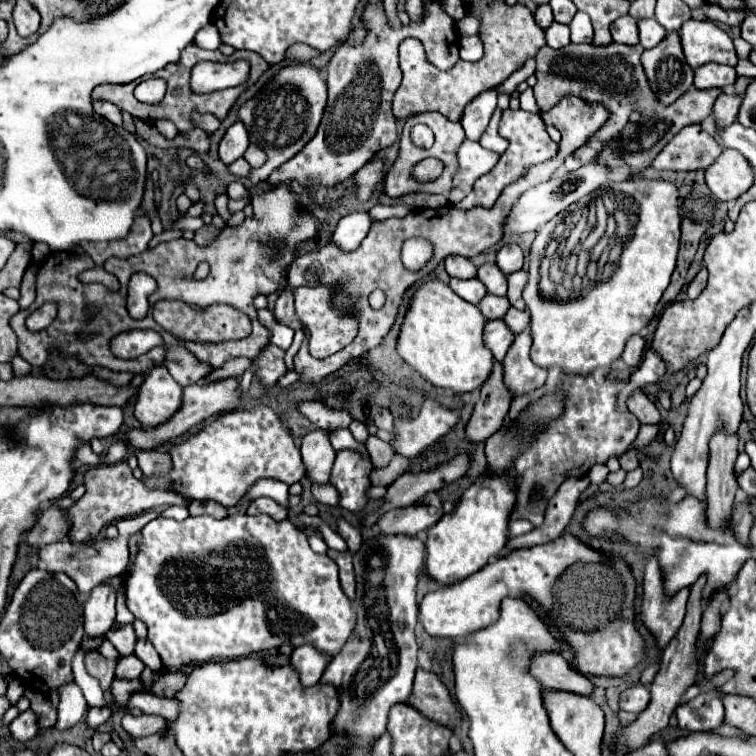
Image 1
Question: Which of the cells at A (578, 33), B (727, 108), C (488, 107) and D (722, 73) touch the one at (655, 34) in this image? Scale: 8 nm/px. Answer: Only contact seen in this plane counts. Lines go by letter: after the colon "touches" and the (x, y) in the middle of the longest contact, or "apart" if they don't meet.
A: apart
B: apart
C: apart
D: apart

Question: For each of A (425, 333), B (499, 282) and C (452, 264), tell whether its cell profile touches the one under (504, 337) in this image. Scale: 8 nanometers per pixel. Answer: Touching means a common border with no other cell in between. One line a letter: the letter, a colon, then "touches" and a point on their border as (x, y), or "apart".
A: touches (484, 344)
B: apart
C: apart

